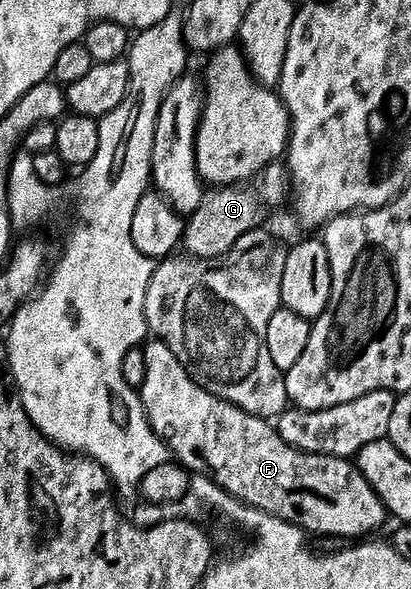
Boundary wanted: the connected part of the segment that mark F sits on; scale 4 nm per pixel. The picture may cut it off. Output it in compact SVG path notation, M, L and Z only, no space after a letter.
M148 339L143 342L142 348L145 378L138 388L140 402L148 416L150 427L168 444L171 456L185 469L196 475L210 477L215 485L225 489L230 496L238 498L245 505L280 517L309 534L329 533L332 537L352 537L348 539L375 534L372 532L386 518L384 504L382 499L378 499L374 487L366 483L366 479L349 458L331 457L325 453L303 453L302 450L295 449L282 440L271 420L250 415L242 411L242 407L226 403L218 399L218 395L210 395L210 391L206 391L206 387L197 383L188 374L186 367L178 363L178 355L174 355L174 351L170 351L164 341Z

